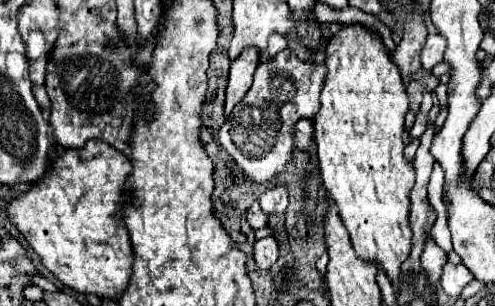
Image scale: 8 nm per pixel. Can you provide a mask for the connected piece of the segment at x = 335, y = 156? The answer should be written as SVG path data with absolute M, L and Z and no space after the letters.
M350 24L336 34L326 46L326 82L320 94L320 112L314 116L314 142L318 154L318 170L326 192L338 206L340 218L350 234L352 246L358 258L376 262L382 266L398 288L400 266L412 250L412 228L408 228L408 216L412 210L410 192L416 182L414 164L404 156L404 116L408 114L406 86L398 68L388 56L380 36L372 30Z

